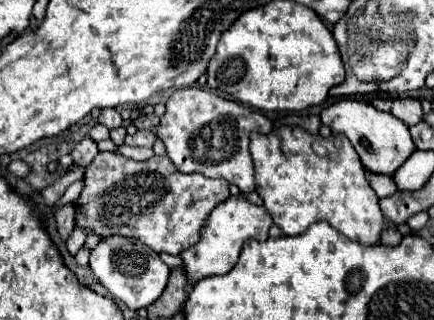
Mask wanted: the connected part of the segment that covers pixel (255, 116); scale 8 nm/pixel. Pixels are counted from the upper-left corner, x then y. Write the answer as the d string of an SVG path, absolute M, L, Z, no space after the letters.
M181 88L169 96L167 110L161 116L159 126L155 130L137 130L133 136L125 138L125 144L151 148L155 140L161 140L177 170L189 174L199 172L209 178L225 178L227 182L237 184L243 194L247 194L255 190L249 134L253 130L269 134L271 128L271 120L257 110L221 98L215 92L207 92L201 88Z

